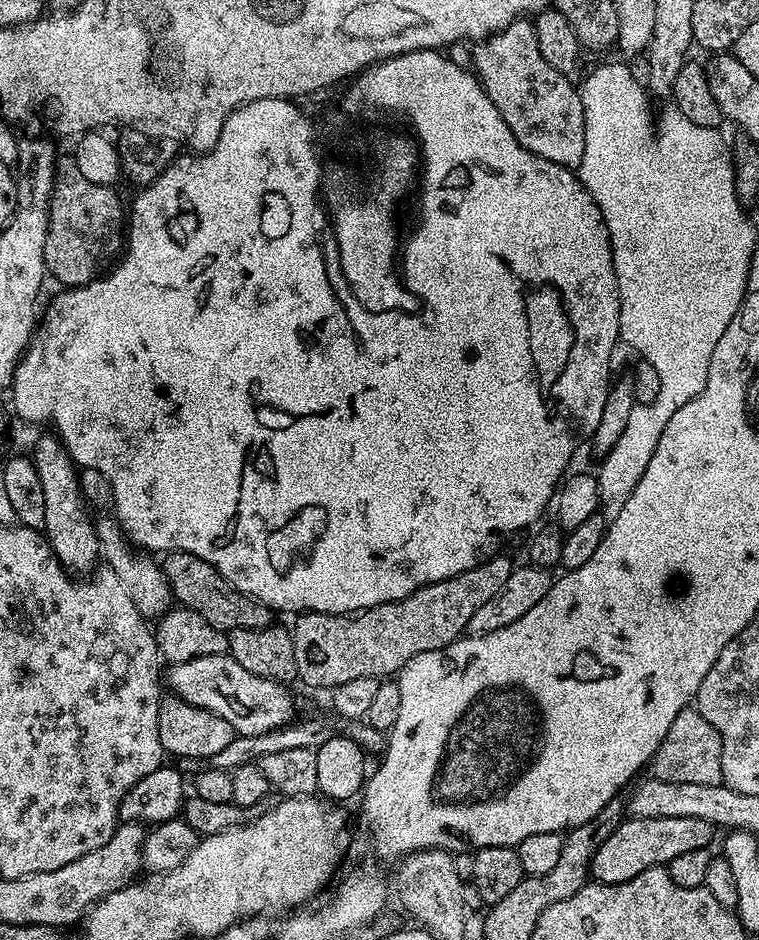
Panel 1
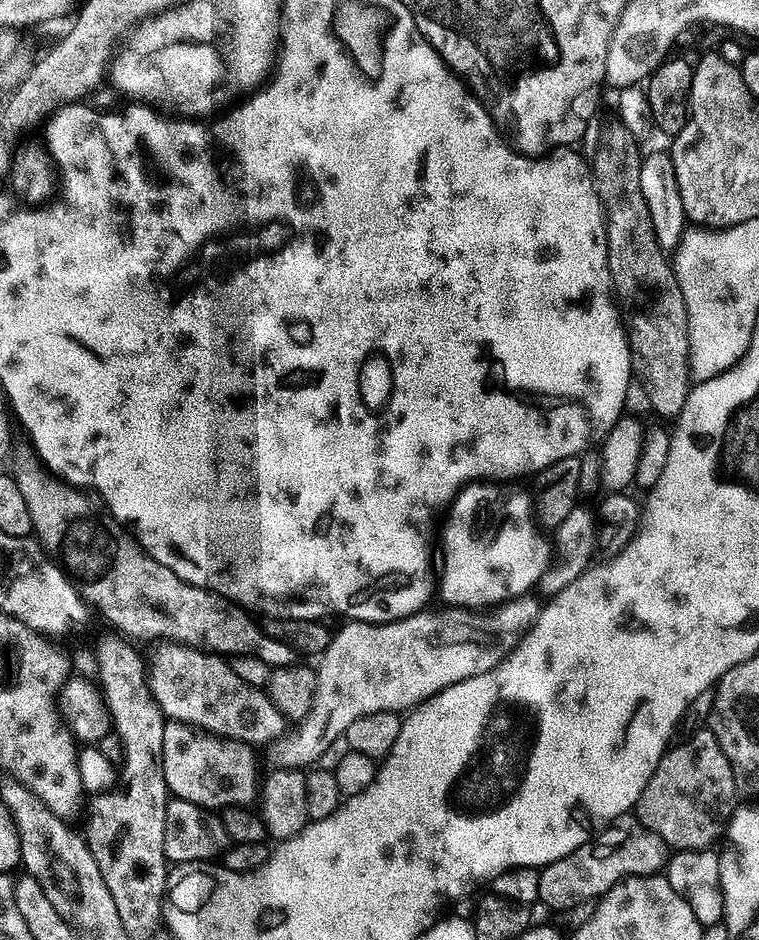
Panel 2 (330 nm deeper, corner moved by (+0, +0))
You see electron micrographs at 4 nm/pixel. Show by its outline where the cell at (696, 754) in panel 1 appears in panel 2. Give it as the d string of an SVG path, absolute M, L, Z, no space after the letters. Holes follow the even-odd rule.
M696 730L684 739L664 753L634 809L642 826L657 832L669 849L678 852L712 848L715 840L725 835L728 821L738 807L734 770L726 754L722 754L716 733Z

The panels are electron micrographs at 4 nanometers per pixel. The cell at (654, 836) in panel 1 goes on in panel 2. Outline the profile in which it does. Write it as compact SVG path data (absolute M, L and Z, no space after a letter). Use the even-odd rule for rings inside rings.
M634 814L619 816L593 839L587 840L578 850L558 862L550 862L540 869L538 878L539 903L564 912L583 900L589 902L606 895L611 888L627 876L654 876L667 865L668 843L654 830L642 826Z

